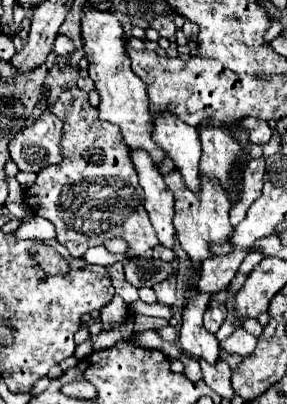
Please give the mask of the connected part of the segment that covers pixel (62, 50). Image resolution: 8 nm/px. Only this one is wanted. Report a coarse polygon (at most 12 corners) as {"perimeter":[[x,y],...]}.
{"perimeter":[[64,34],[54,40],[54,52],[66,56],[74,50],[72,40]]}

